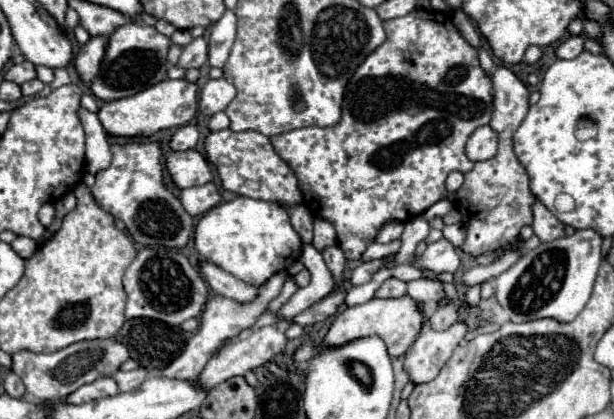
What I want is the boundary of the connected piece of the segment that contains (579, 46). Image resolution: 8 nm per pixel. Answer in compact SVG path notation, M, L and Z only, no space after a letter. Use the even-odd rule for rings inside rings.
M570 35L556 47L556 57L558 59L574 59L574 57L578 57L578 53L582 53L582 49L584 49L582 37Z

